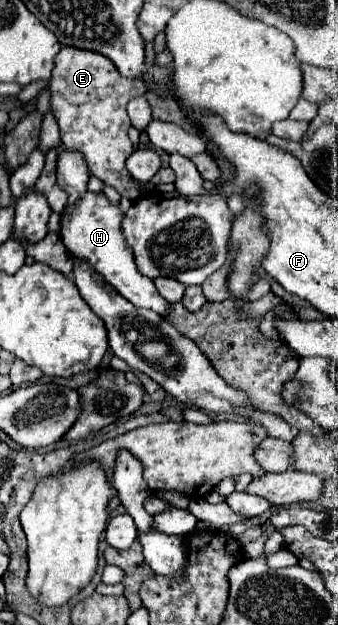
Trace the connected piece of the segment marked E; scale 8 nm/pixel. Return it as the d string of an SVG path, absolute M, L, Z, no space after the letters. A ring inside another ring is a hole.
M62 47L56 55L56 67L50 79L52 113L60 125L60 137L68 151L82 153L90 175L98 177L106 185L114 187L122 197L138 201L144 197L144 187L132 181L124 163L132 155L132 143L128 139L130 117L126 103L146 93L146 85L140 79L122 79L118 69L94 51L78 51L74 47Z

